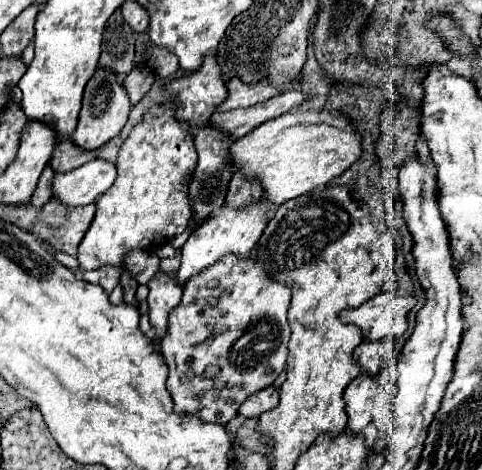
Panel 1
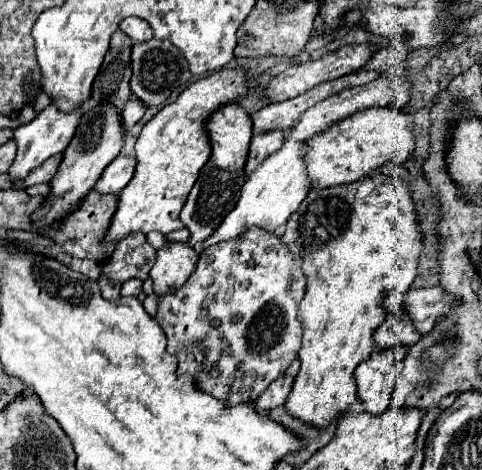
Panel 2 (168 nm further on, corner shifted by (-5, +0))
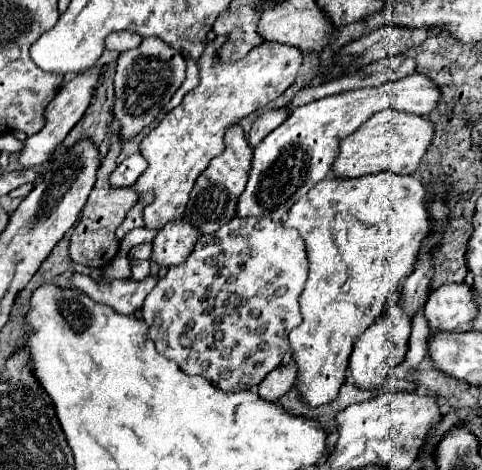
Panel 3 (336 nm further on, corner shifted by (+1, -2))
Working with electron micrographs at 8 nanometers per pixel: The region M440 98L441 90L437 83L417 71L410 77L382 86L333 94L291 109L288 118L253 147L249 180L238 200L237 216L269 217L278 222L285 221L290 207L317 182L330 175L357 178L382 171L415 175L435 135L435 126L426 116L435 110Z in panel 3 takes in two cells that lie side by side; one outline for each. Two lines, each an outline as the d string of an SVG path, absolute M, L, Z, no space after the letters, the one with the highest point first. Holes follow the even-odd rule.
M417 71L410 77L382 86L333 94L291 109L288 118L253 147L249 180L238 200L237 216L285 221L290 207L317 182L331 175L344 138L358 130L373 114L393 109L426 117L438 106L440 98L441 90L437 83Z
M386 109L368 118L350 136L340 143L339 154L331 169L333 177L357 178L382 171L394 174L412 174L418 171L421 161L435 135L435 126L424 116Z

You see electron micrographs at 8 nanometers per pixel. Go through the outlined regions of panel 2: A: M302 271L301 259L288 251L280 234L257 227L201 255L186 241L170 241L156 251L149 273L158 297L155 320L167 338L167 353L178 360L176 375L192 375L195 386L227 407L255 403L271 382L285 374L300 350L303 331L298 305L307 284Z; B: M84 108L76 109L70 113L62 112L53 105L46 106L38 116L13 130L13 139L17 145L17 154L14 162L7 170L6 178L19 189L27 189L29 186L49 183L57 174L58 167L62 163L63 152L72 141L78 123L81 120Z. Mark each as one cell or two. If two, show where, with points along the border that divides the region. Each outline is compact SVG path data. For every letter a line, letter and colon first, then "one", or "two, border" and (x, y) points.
A: two, border (199, 255), (195, 267), (183, 286), (178, 290), (162, 295), (158, 299)
B: two, border (62, 153), (58, 152), (52, 155), (23, 180), (14, 184)

